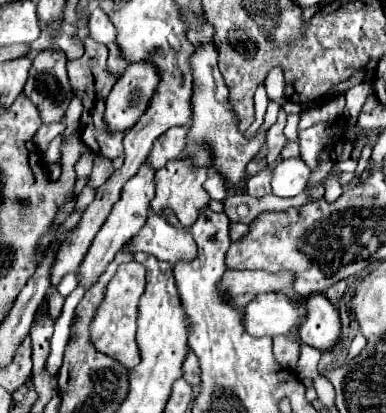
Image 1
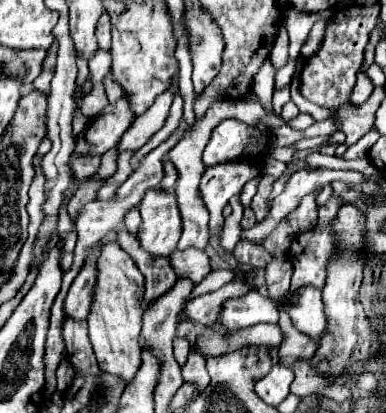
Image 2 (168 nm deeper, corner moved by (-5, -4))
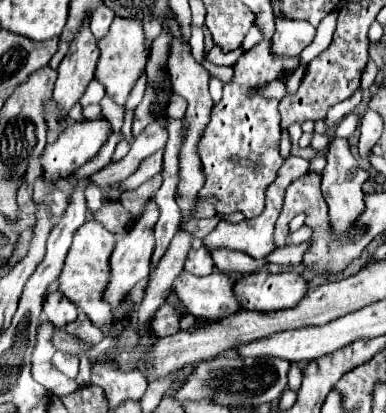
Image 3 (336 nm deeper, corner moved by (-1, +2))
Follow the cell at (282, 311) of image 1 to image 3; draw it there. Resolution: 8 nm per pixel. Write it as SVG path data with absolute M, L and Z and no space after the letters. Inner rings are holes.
M183 270L181 276L177 276L177 282L173 282L173 292L197 318L219 320L241 310L235 300L233 280L223 272L195 276Z

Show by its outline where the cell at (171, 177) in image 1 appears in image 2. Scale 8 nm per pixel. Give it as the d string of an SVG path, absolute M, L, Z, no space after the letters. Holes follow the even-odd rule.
M153 188L141 200L141 246L155 256L169 256L177 250L181 238L181 214L177 210L177 194Z

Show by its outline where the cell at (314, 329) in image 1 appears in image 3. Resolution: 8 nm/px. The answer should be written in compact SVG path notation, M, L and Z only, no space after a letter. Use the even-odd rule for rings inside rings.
M255 272L237 282L237 300L245 310L283 310L293 308L307 294L307 282L295 272Z

